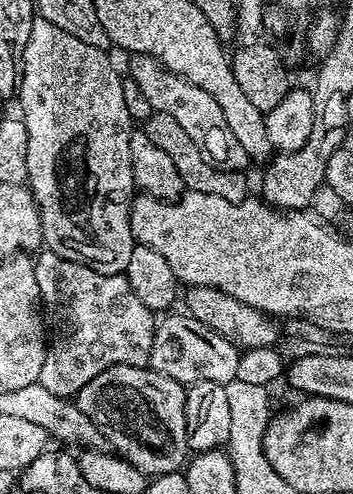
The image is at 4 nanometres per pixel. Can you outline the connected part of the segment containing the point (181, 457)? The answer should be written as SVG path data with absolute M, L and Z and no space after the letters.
M113 365L78 391L75 404L95 427L99 427L116 456L154 478L178 472L190 456L191 428L185 410L186 392L186 386L154 369Z

